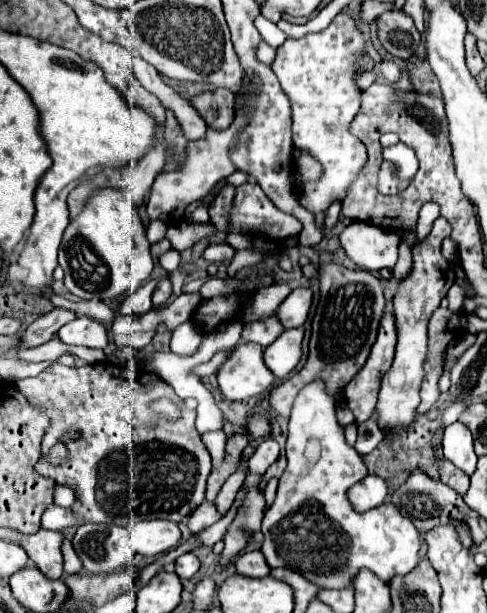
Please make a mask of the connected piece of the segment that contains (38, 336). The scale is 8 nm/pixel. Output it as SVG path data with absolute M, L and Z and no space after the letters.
M54 307L50 313L42 315L26 329L26 333L22 335L20 347L36 347L36 345L50 341L58 333L58 329L72 319L76 319L74 311L64 309L64 307Z

